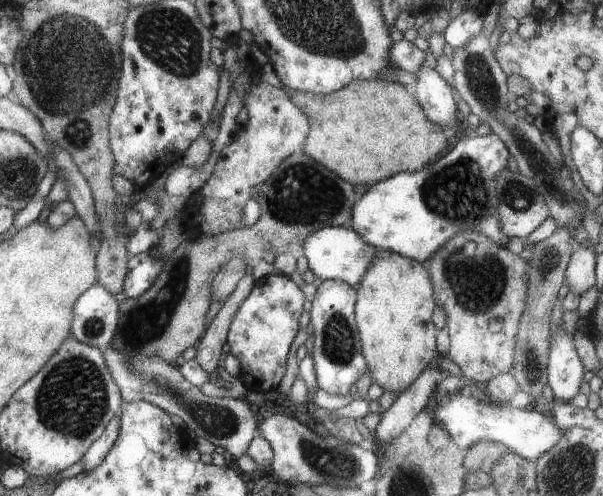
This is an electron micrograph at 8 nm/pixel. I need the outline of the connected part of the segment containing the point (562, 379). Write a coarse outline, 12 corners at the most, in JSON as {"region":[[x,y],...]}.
{"region":[[559,326],[548,338],[547,386],[555,401],[579,394],[584,366]]}

